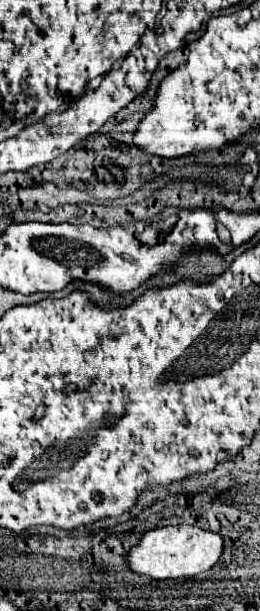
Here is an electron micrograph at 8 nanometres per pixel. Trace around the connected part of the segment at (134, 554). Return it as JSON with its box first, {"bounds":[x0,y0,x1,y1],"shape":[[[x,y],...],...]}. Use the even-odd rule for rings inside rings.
{"bounds":[126,526,222,580],"shape":[[[166,526],[166,528],[154,528],[148,530],[140,544],[130,548],[126,554],[126,564],[130,572],[138,576],[148,576],[154,580],[166,580],[166,578],[188,578],[202,572],[208,572],[220,558],[222,552],[222,538],[218,534],[206,532],[196,526]]]}

